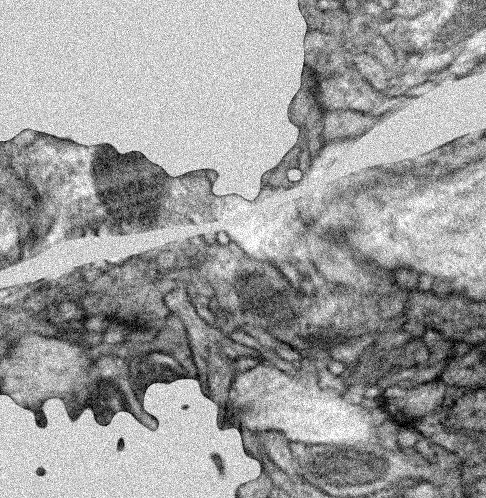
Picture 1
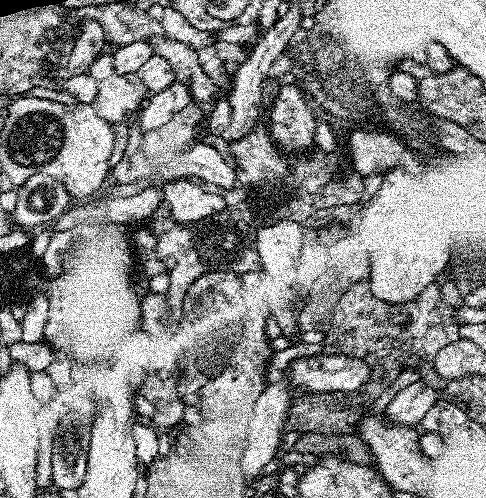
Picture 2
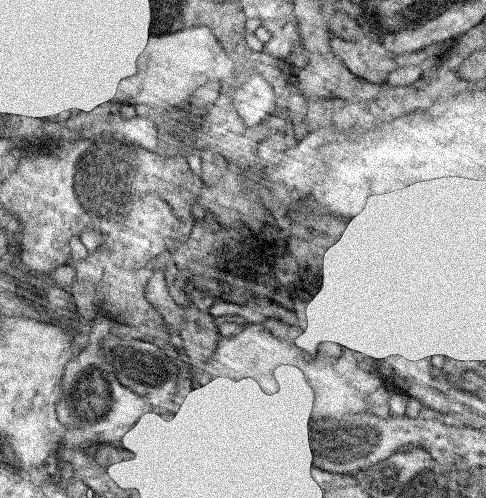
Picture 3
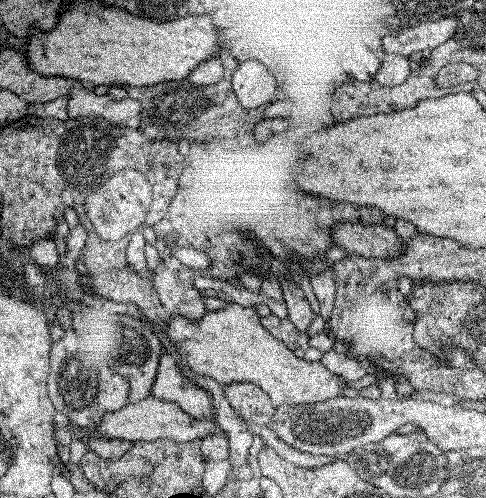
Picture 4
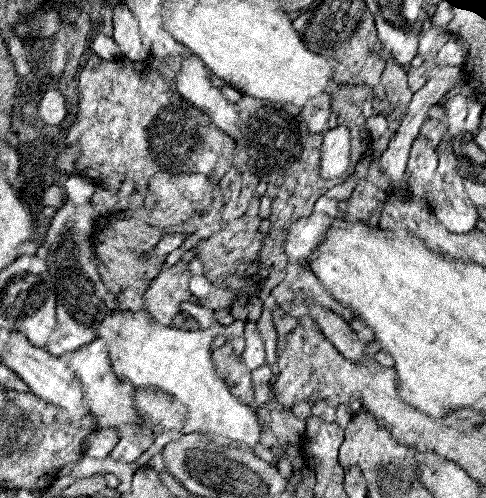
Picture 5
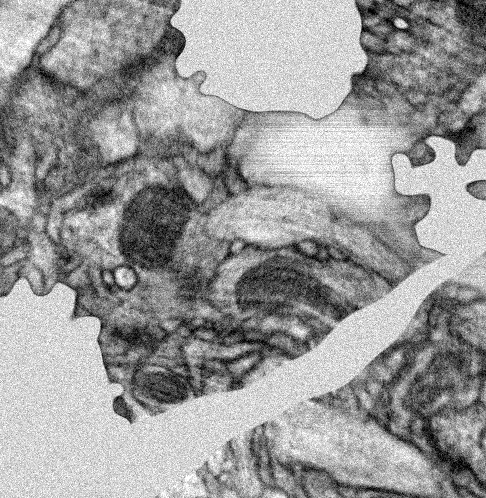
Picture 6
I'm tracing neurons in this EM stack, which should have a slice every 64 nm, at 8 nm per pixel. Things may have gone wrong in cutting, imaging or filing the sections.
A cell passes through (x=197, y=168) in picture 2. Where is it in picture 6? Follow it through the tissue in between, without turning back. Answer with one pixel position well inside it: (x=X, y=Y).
(x=125, y=279)

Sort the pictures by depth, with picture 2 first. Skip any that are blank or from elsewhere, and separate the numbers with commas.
2, 6, 1, 3, 4, 5

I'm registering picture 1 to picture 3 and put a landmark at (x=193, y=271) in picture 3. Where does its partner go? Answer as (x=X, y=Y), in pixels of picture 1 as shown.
(x=218, y=290)

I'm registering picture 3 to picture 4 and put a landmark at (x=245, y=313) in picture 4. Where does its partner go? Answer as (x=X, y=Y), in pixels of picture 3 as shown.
(x=256, y=328)

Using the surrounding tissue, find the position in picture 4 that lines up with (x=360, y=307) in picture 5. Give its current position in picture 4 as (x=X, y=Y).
(x=354, y=198)

